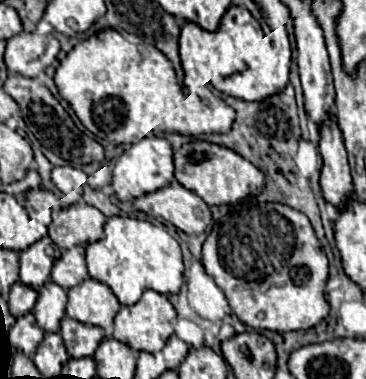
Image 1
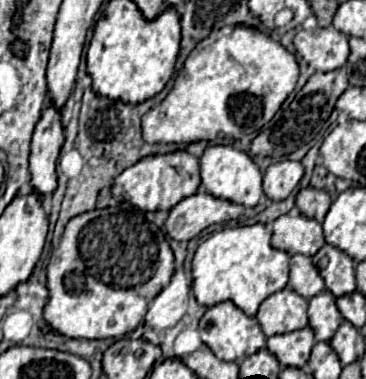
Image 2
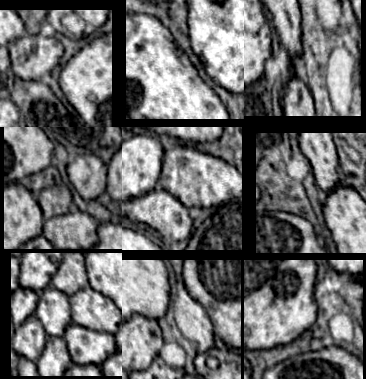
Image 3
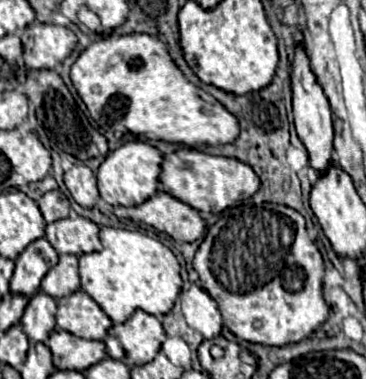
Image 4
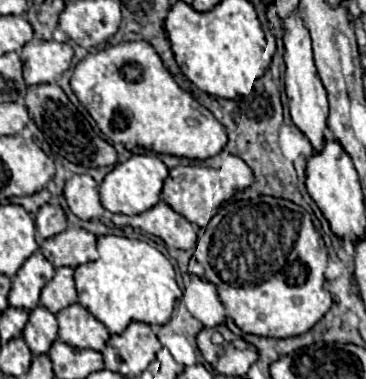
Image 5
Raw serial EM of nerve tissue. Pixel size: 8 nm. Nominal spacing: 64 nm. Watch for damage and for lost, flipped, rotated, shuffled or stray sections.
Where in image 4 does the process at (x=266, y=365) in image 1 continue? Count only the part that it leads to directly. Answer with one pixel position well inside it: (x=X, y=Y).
(x=231, y=372)

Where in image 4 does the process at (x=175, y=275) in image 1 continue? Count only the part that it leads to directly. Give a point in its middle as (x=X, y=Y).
(x=136, y=272)

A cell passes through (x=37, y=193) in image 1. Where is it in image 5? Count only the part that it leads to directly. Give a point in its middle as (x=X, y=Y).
(x=50, y=220)

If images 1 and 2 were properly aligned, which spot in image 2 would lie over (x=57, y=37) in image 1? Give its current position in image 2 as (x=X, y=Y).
(x=298, y=30)

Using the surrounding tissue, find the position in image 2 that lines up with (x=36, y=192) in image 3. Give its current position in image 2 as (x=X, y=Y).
(x=331, y=198)

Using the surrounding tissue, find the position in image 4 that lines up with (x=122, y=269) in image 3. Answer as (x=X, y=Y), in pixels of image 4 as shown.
(x=131, y=261)

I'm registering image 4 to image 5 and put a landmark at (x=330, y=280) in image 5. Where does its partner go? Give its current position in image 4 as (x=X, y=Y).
(x=328, y=285)

